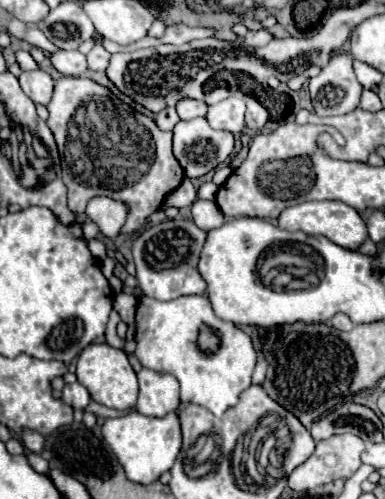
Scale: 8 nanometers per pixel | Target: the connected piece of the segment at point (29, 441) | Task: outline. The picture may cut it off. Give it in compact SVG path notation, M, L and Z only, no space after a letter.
M24 431L22 433L22 443L28 451L32 453L42 453L42 445L44 445L44 437L36 431Z

